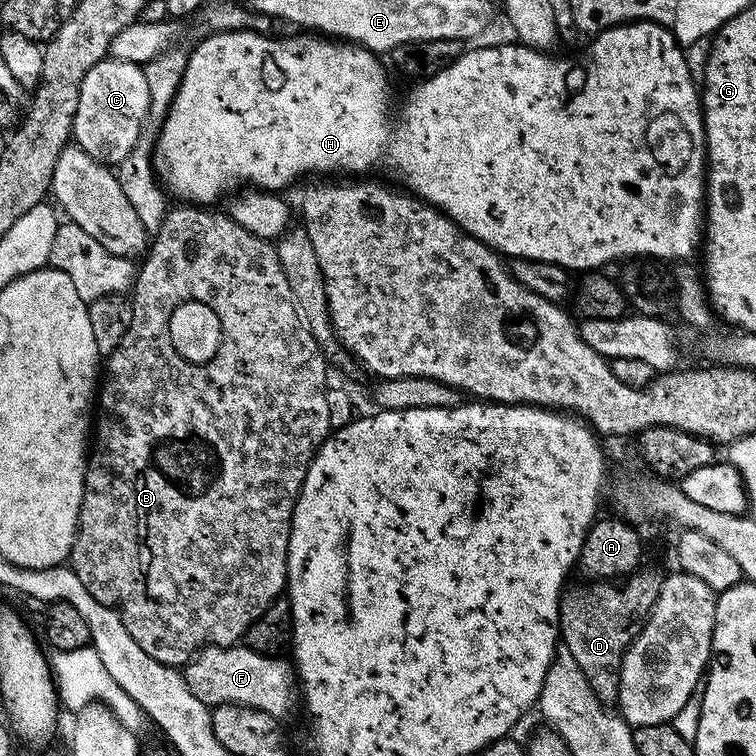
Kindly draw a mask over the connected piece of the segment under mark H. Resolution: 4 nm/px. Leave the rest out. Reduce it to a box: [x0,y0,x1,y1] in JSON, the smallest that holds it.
[154,20,706,274]

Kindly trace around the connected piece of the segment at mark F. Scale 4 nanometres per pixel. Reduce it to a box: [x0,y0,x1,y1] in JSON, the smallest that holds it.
[182,646,294,718]

